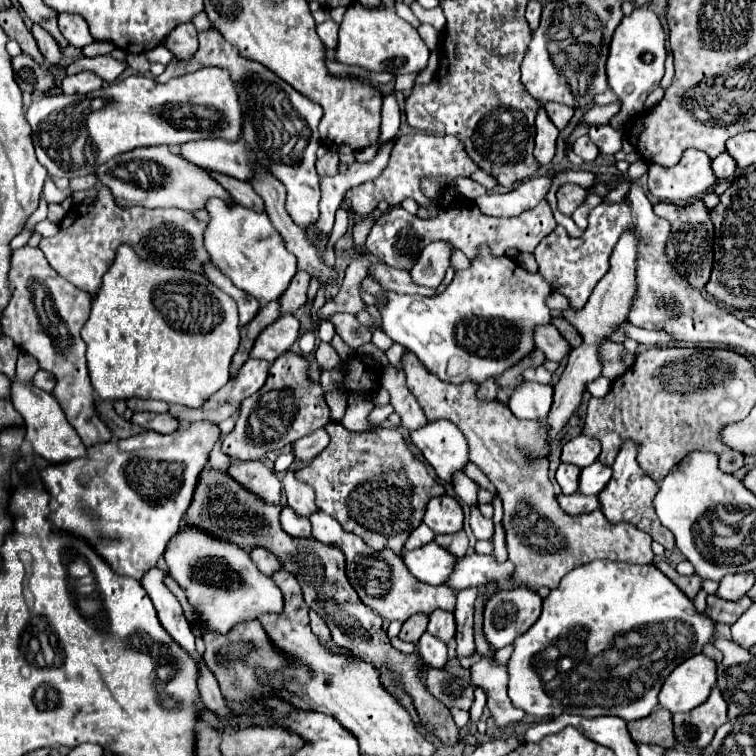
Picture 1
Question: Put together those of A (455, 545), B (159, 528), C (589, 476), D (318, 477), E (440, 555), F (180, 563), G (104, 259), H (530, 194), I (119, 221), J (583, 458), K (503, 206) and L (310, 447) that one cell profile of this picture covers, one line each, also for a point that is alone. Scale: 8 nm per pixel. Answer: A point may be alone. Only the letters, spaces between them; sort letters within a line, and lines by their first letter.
A
B
C
D
E
F
G I
H K
J
L

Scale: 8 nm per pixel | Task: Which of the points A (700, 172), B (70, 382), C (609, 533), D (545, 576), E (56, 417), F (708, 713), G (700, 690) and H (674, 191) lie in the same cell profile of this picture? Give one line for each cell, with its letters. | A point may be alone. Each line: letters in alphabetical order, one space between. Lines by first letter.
A H
B
C D
E
F
G

